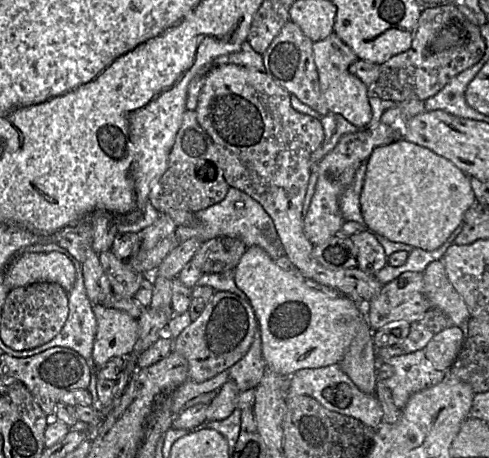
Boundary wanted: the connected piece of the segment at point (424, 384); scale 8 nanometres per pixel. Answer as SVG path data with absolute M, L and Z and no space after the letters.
M424 350L385 358L379 363L392 366L394 373L384 379L384 385L390 390L393 403L402 410L412 394L431 387L446 378L445 371L437 371L425 356Z

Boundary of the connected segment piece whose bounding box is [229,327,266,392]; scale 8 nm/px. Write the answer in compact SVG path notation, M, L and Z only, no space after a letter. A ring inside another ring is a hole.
M258 327L247 354L229 368L229 379L234 381L240 392L255 389L266 369L262 355L261 331Z

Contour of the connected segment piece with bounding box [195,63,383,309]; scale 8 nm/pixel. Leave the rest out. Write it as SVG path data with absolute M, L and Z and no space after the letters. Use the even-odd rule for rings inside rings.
M224 63L210 68L202 78L197 106L195 108L200 126L209 134L219 152L223 176L230 187L237 188L259 202L272 218L286 255L291 263L306 278L335 289L350 297L364 309L383 287L374 274L360 268L331 270L322 266L314 257L314 245L303 230L302 207L311 175L311 154L324 142L321 121L297 112L291 106L291 94L278 85L266 72L245 66Z

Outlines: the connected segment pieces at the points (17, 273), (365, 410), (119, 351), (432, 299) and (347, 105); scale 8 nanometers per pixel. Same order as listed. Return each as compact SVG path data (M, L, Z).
M22 249L12 256L3 272L8 290L34 283L59 284L69 292L75 283L76 271L71 260L57 251L43 252Z
M339 363L320 368L300 369L290 376L288 399L296 395L307 395L317 400L328 410L351 416L368 427L376 429L382 422L383 411L375 394L366 394L343 372Z
M93 305L97 331L91 364L101 368L112 357L128 357L139 337L138 319L126 312L103 305Z
M441 259L427 265L423 272L424 293L431 307L444 312L453 326L459 327L471 317L462 297L450 283Z
M335 33L312 44L314 62L318 72L321 92L330 113L341 114L356 126L363 126L371 119L369 88L349 71L349 67L359 58Z

